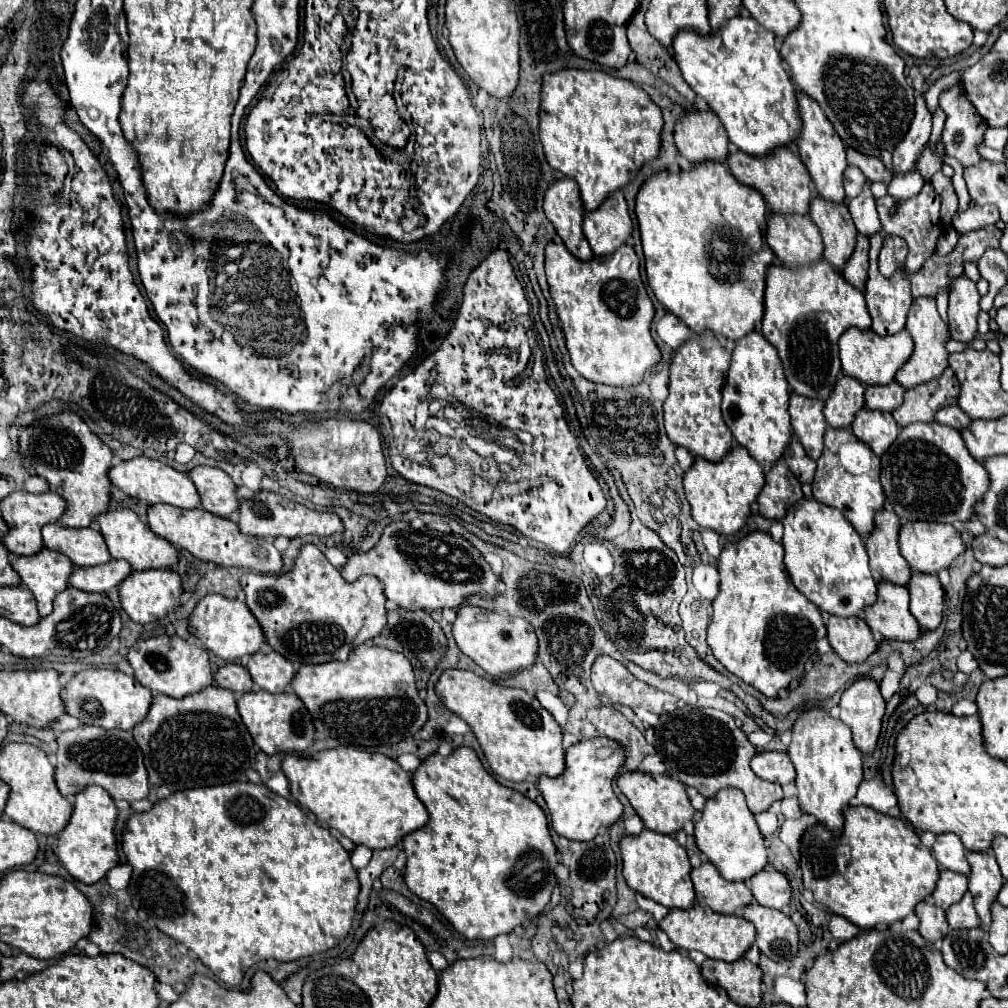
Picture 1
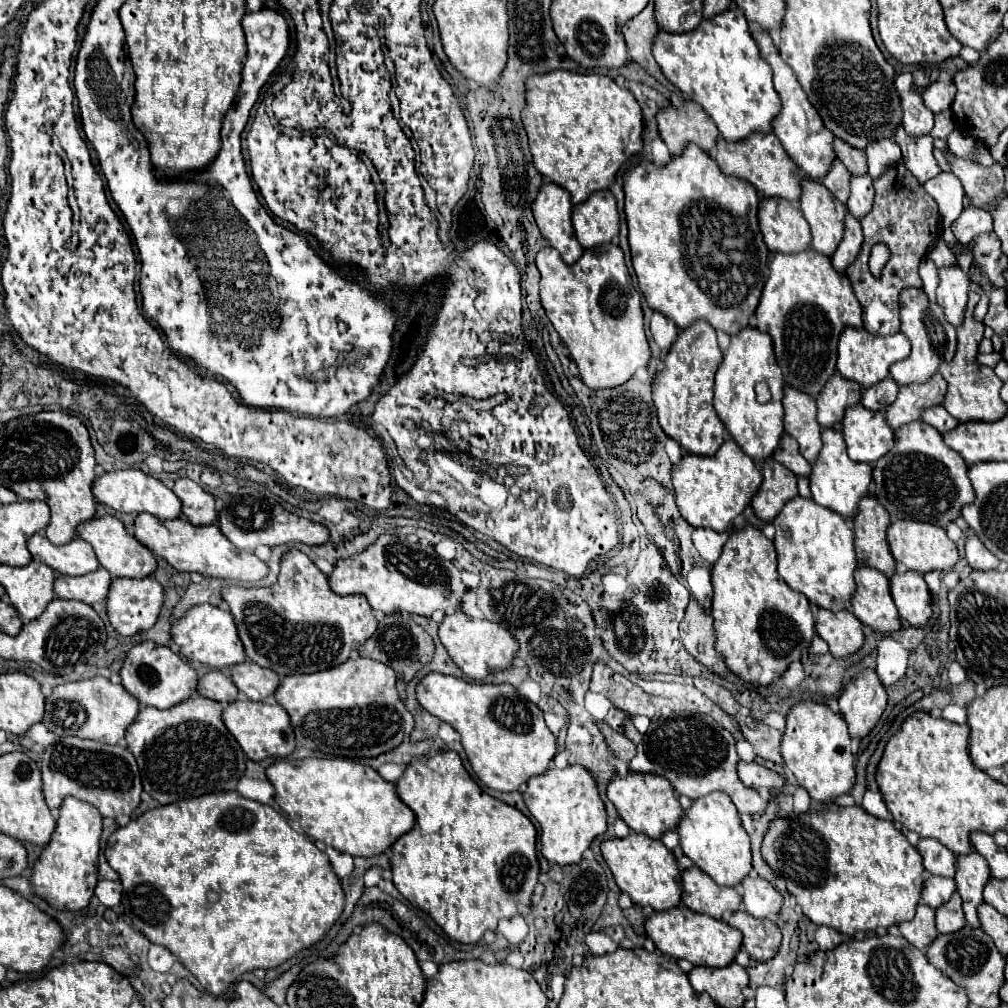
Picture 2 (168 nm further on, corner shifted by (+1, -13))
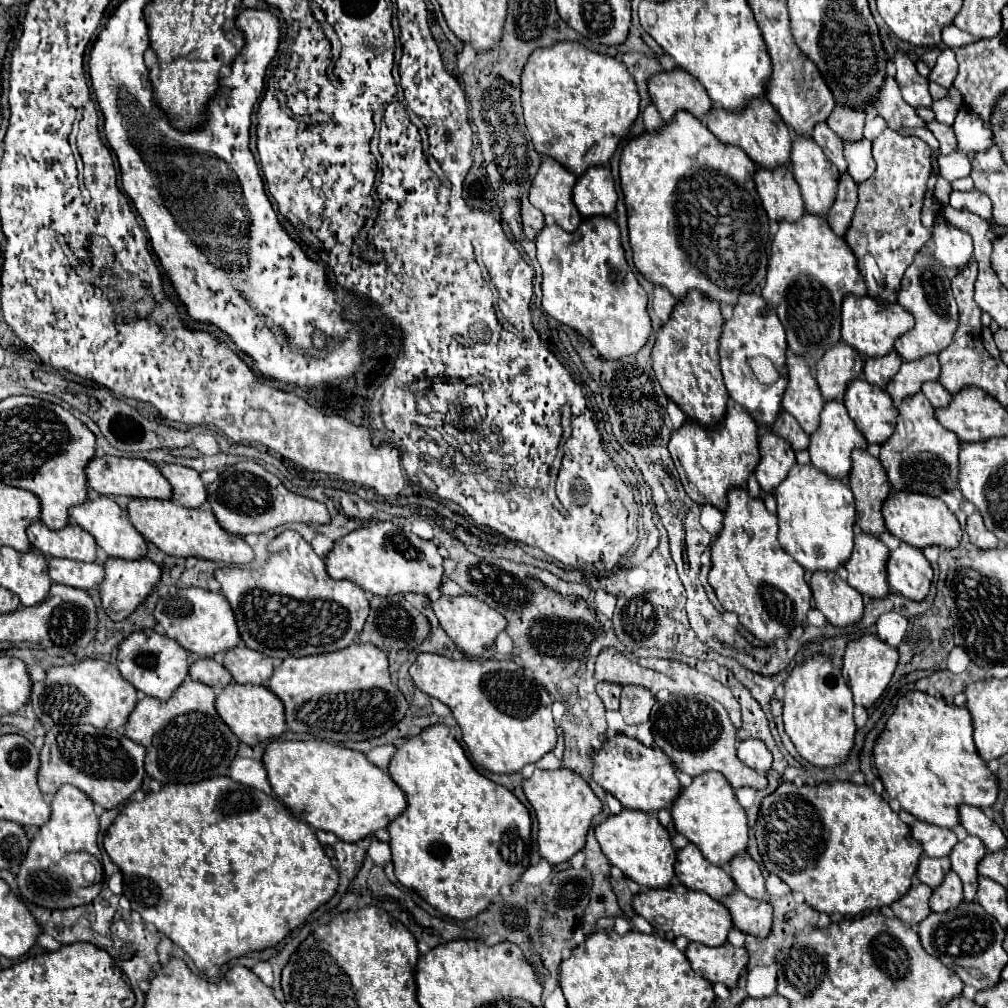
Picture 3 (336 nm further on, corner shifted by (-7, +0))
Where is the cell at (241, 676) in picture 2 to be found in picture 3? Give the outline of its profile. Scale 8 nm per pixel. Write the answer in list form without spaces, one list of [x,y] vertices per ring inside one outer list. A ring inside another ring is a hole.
[[[233,648],[225,652],[223,664],[237,684],[267,684],[273,674],[273,660],[251,648]]]

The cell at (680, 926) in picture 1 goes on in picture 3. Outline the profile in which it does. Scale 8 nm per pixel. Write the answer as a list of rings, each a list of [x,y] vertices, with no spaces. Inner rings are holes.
[[[669,886],[663,890],[647,890],[633,898],[633,908],[639,916],[643,916],[655,930],[663,934],[671,934],[673,938],[685,936],[689,942],[701,942],[705,946],[723,946],[733,928],[733,920],[729,910],[713,900],[709,894],[693,892],[683,886]]]

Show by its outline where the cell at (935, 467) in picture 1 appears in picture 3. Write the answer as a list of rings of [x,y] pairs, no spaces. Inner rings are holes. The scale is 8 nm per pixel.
[[[919,392],[915,398],[901,402],[897,416],[895,434],[881,446],[879,462],[887,472],[893,492],[919,492],[927,496],[941,496],[947,490],[957,488],[959,484],[959,438],[943,428],[935,418],[935,408]]]

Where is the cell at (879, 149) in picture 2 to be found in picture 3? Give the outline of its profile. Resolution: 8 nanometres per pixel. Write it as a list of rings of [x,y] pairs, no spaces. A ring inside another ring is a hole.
[[[869,116],[865,122],[865,138],[867,140],[875,140],[883,130],[887,130],[887,122],[883,122],[883,118],[879,116]]]

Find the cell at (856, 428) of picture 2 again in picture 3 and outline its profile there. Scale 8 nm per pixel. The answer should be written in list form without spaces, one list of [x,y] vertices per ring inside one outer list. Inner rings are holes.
[[[857,378],[845,392],[845,406],[869,444],[883,444],[893,436],[897,408],[885,390]]]

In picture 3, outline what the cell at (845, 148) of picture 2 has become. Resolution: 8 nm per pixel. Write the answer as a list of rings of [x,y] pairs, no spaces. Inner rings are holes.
[[[837,106],[827,120],[827,126],[845,142],[859,142],[863,140],[863,126],[865,126],[867,112],[861,110],[843,110]]]

